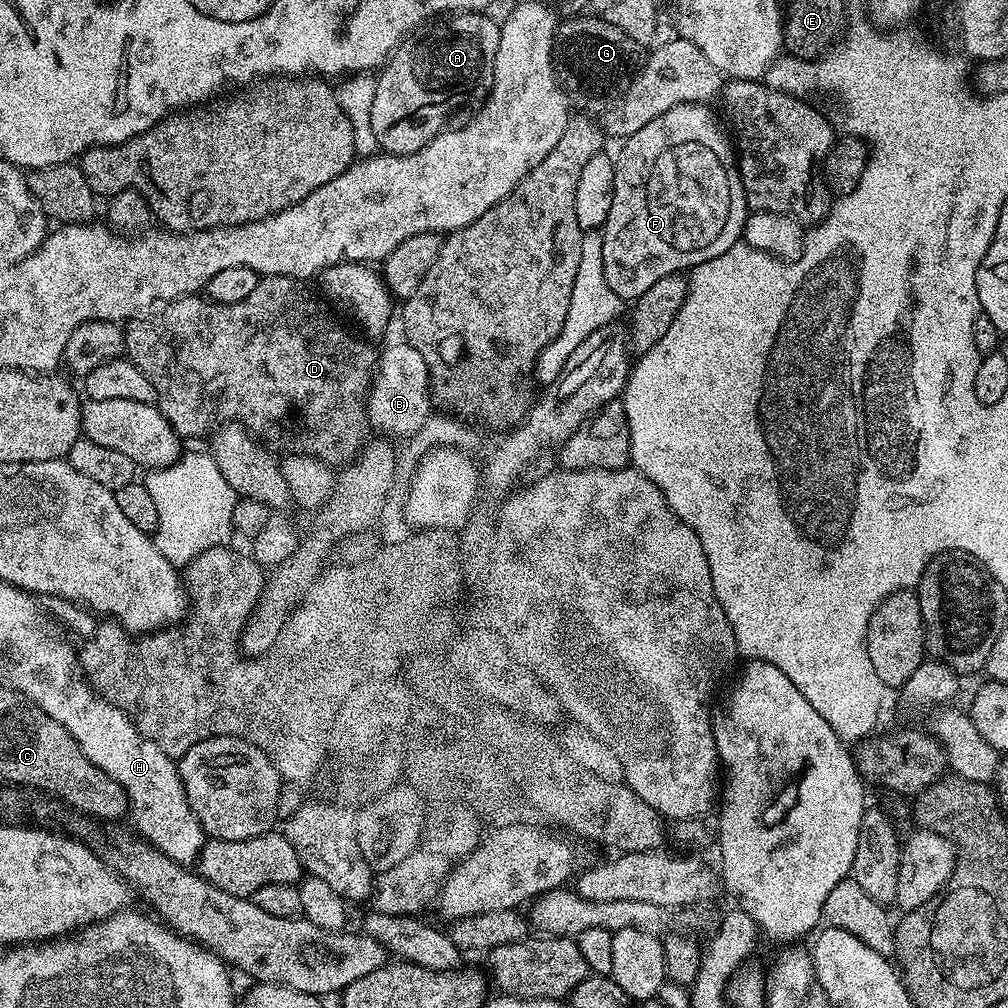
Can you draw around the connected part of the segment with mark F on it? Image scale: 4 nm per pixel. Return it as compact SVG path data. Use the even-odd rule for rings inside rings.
M707 103L674 106L670 110L666 110L664 114L658 114L658 118L646 122L646 126L642 126L642 130L638 130L638 134L627 137L621 143L624 145L620 148L620 157L617 155L614 160L616 165L614 170L614 202L610 202L610 214L606 214L606 222L600 232L602 266L606 274L606 286L610 286L610 290L614 290L614 294L618 294L621 301L635 302L642 294L646 294L646 290L650 290L650 286L654 286L654 282L658 282L658 278L687 273L702 262L706 262L710 258L718 258L718 254L726 254L726 250L730 250L734 245L741 243L744 223L748 221L750 209L744 197L738 157L734 151L733 141L726 135L718 116L718 121L716 121L715 114L708 107Z

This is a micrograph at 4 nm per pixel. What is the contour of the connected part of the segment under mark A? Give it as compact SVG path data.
M449 12L441 14L435 18L429 19L420 27L409 32L404 40L392 51L389 59L385 60L376 76L376 89L374 90L374 106L370 110L370 126L374 130L374 138L377 145L385 152L392 152L396 156L405 156L406 154L414 154L418 150L422 150L422 146L426 146L432 139L445 131L448 119L455 114L459 108L464 108L467 104L473 106L479 105L487 100L488 90L492 86L492 75L494 74L494 58L498 54L498 38L500 37L500 24L492 21L488 14L484 12Z

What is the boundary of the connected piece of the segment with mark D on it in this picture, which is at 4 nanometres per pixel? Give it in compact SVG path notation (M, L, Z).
M261 276L258 286L254 286L254 291L250 293L250 298L242 298L242 302L218 304L200 294L179 296L177 300L167 301L155 310L133 319L124 328L124 351L127 359L132 360L134 366L138 366L142 374L146 374L146 378L150 378L156 391L155 405L166 418L166 422L170 422L177 436L187 438L187 436L205 435L204 437L207 437L213 430L221 427L222 422L239 422L261 444L280 454L301 452L304 456L316 456L329 466L347 466L361 455L370 436L368 390L372 386L372 377L376 371L378 352L367 344L369 341L363 335L355 336L354 333L347 332L338 321L331 320L320 309L319 302L312 297L308 287L305 281L295 280L289 276Z

